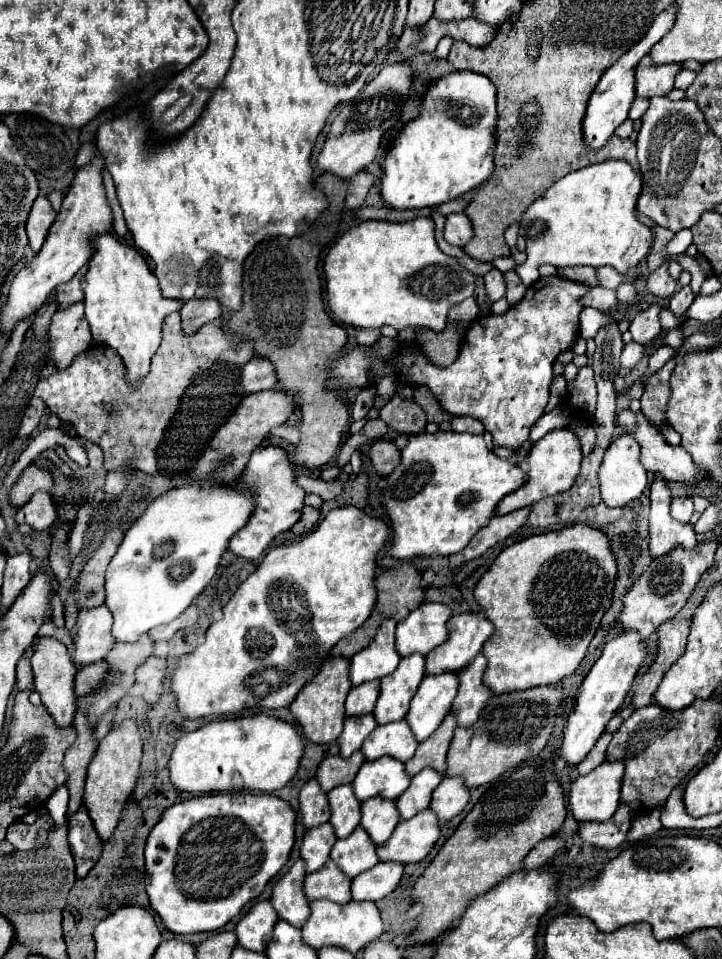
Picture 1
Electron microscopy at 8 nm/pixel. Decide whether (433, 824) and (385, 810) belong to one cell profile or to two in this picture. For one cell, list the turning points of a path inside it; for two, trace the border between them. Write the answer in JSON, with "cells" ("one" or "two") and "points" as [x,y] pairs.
{"cells":"two","points":[[376,846],[382,845],[385,841],[388,841],[389,837],[391,837],[391,835],[393,834],[395,827],[397,827],[397,825],[402,820]]}

